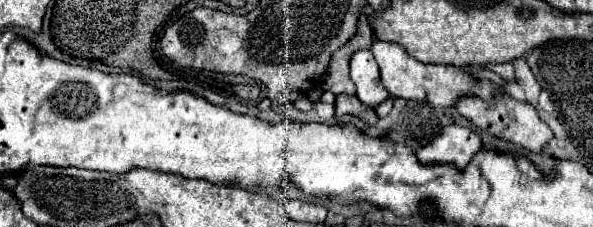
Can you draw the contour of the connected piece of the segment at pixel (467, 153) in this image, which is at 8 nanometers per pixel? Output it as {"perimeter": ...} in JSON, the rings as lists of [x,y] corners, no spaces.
{"perimeter":[[[449,125],[429,145],[417,149],[419,161],[427,163],[455,163],[459,169],[481,149],[481,135],[469,127]]]}

